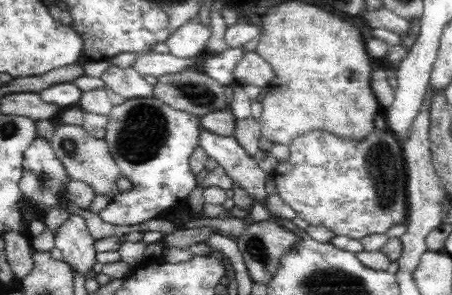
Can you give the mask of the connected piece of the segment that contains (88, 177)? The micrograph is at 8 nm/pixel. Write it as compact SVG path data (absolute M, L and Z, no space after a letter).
M63 124L55 130L50 144L71 180L83 181L93 187L95 195L105 194L110 199L119 191L115 181L123 175L104 139L95 139L82 126Z

